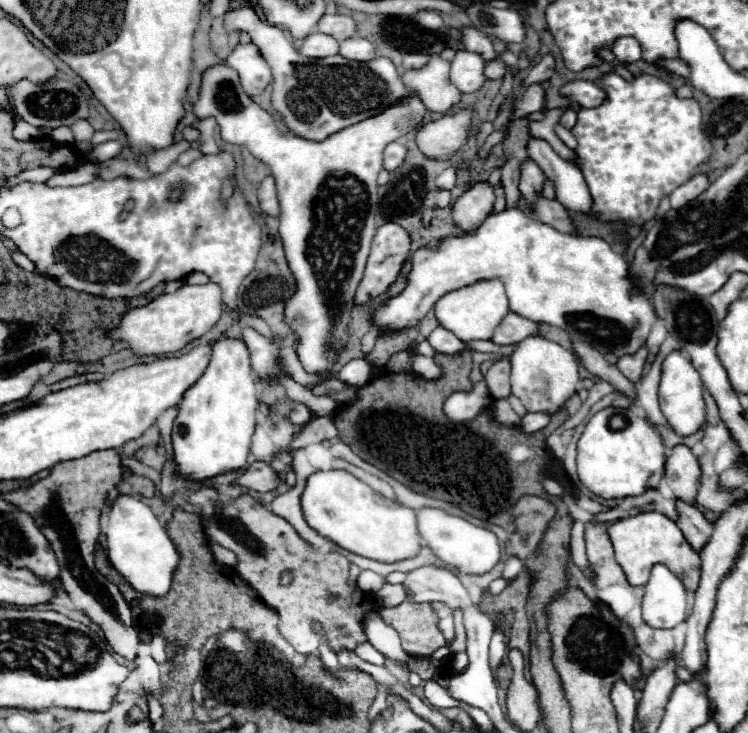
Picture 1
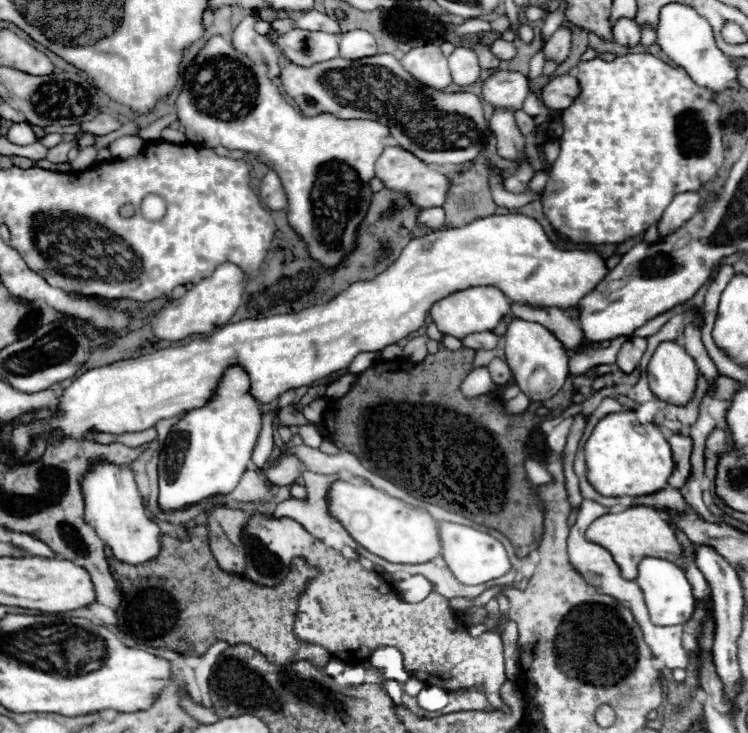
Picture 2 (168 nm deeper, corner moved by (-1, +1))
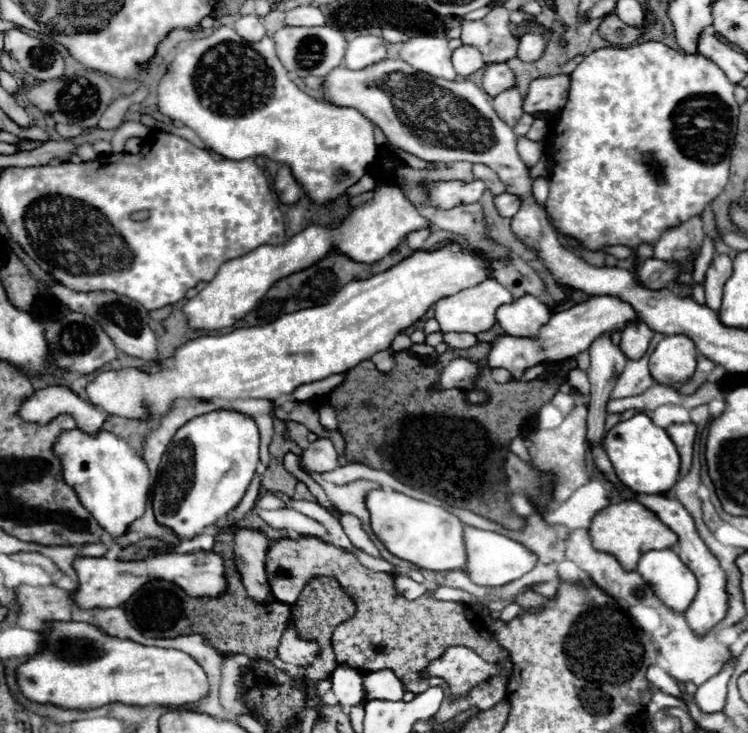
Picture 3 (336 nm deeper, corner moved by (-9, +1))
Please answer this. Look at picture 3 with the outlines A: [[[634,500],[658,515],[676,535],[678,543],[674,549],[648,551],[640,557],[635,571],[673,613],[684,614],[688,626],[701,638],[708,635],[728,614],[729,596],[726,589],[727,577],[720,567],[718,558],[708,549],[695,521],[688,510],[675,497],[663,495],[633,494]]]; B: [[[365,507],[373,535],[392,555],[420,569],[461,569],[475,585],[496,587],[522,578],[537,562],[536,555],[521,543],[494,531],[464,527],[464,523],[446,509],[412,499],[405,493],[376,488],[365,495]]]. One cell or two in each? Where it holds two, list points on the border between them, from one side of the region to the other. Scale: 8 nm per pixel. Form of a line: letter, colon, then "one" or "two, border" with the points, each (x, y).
A: two, border (674, 549), (680, 560), (697, 581), (697, 592), (684, 613)
B: two, border (464, 527), (462, 529), (462, 540), (466, 560), (463, 569)

